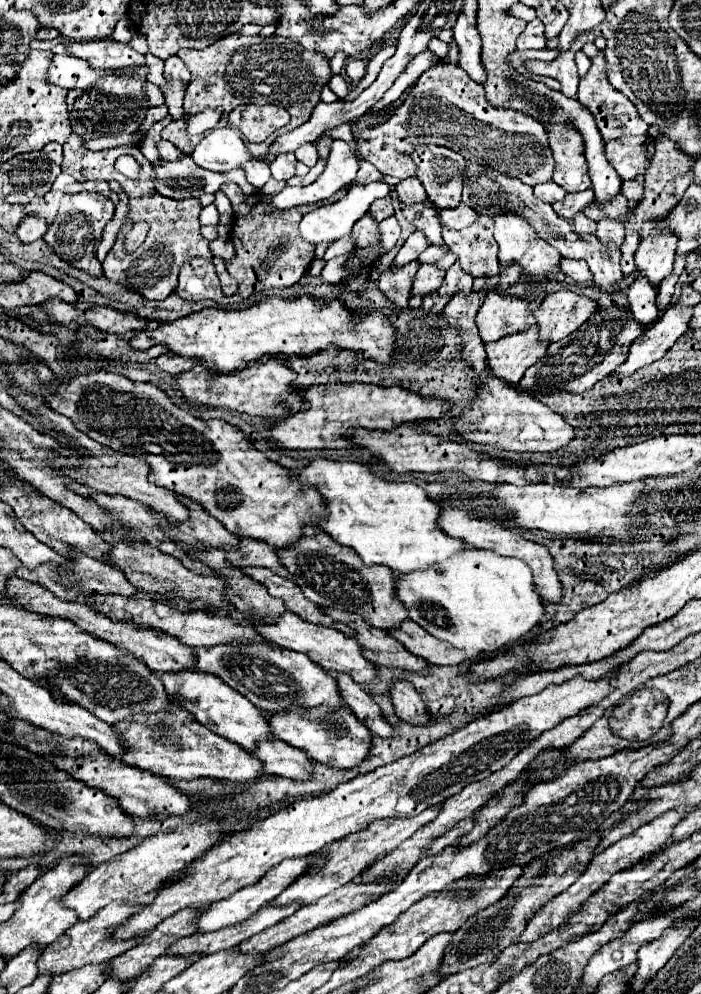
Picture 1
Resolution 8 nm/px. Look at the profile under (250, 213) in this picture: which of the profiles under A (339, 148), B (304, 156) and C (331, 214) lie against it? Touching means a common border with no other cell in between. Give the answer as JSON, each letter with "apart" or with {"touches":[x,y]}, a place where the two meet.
{"A":{"touches":[281,209]},"B":"apart","C":{"touches":[299,232]}}

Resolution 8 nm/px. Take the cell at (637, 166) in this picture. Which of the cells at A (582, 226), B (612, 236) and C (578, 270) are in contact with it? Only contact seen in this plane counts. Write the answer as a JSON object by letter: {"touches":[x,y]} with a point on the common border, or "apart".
{"A":"apart","B":"apart","C":"apart"}

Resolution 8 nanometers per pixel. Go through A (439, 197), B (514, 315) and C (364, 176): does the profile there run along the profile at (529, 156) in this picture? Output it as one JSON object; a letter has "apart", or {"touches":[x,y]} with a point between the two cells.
{"A":{"touches":[437,145]},"B":"apart","C":{"touches":[372,164]}}

